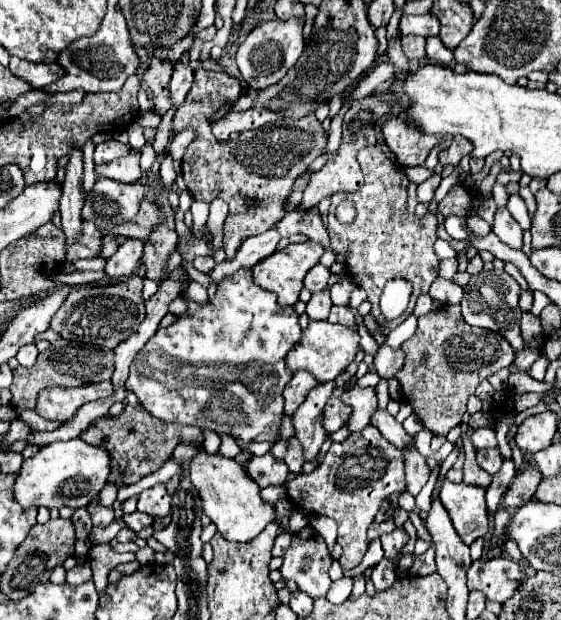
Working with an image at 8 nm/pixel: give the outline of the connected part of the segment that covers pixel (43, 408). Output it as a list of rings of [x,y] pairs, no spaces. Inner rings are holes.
[[[101,381],[101,383],[91,383],[91,385],[81,385],[75,389],[65,389],[65,387],[51,387],[39,393],[37,399],[37,413],[45,419],[57,419],[57,421],[67,421],[73,417],[73,413],[91,401],[99,401],[105,397],[113,395],[113,383],[111,381]]]

